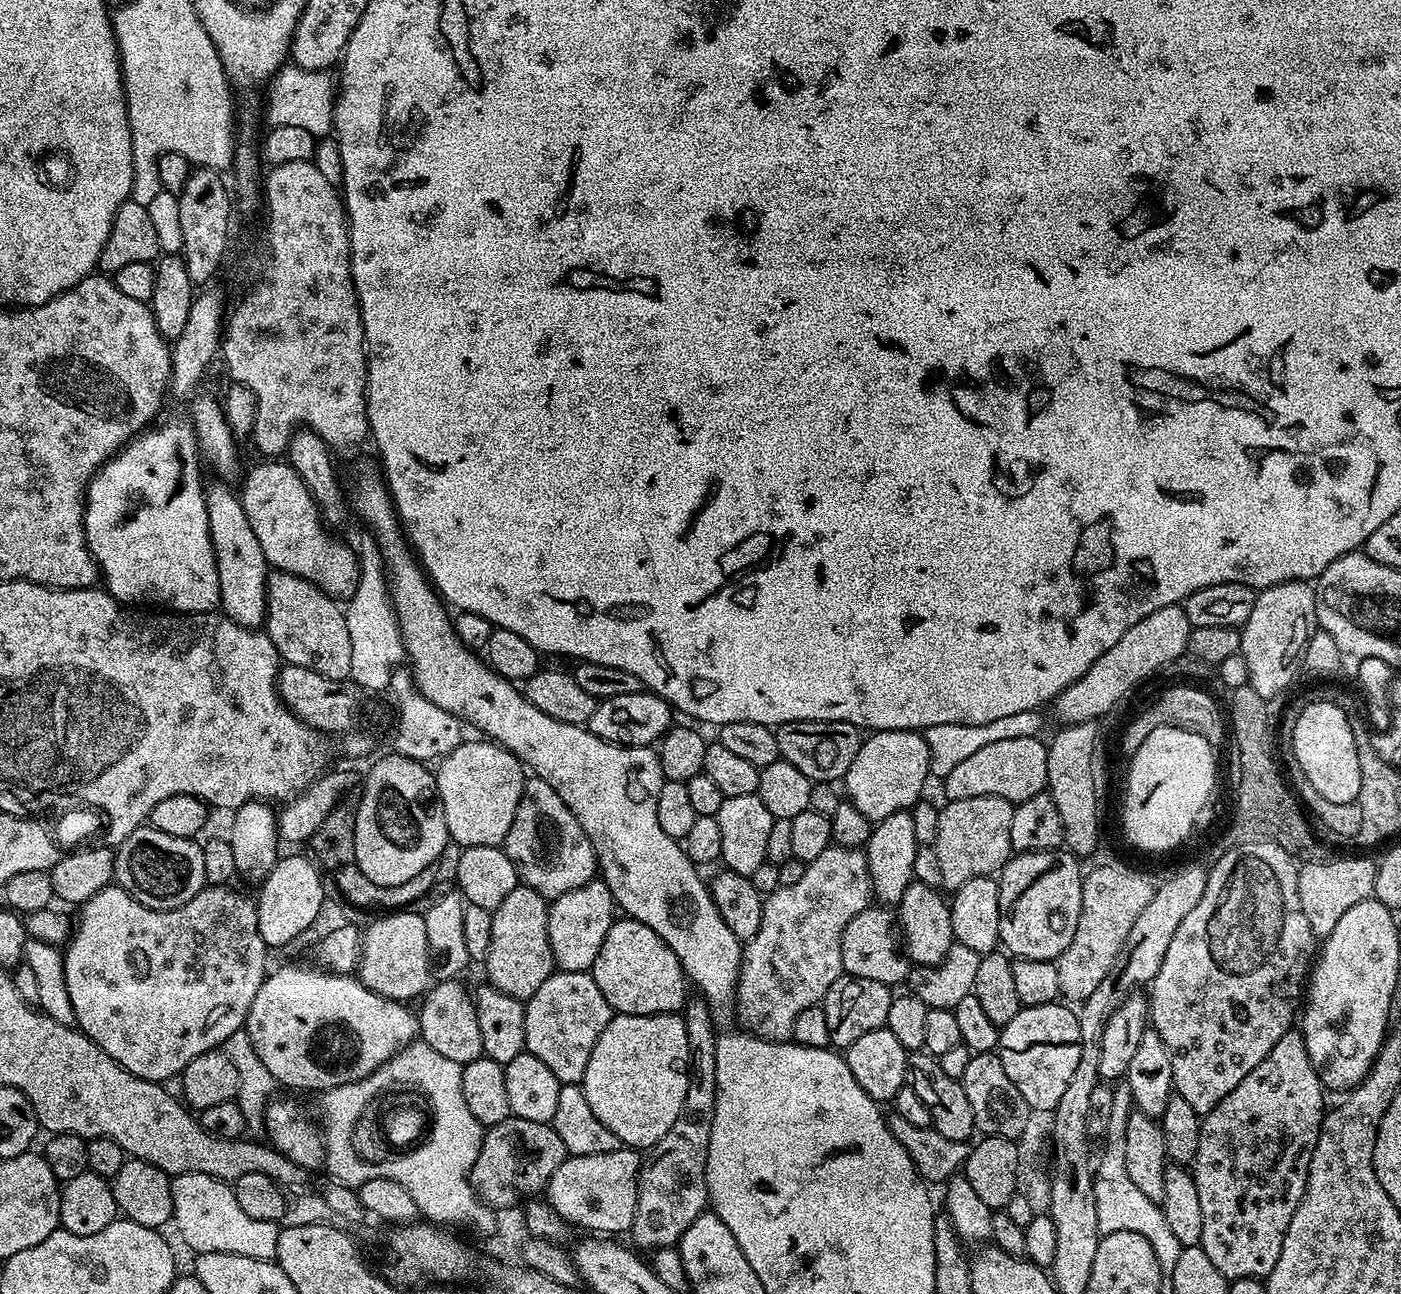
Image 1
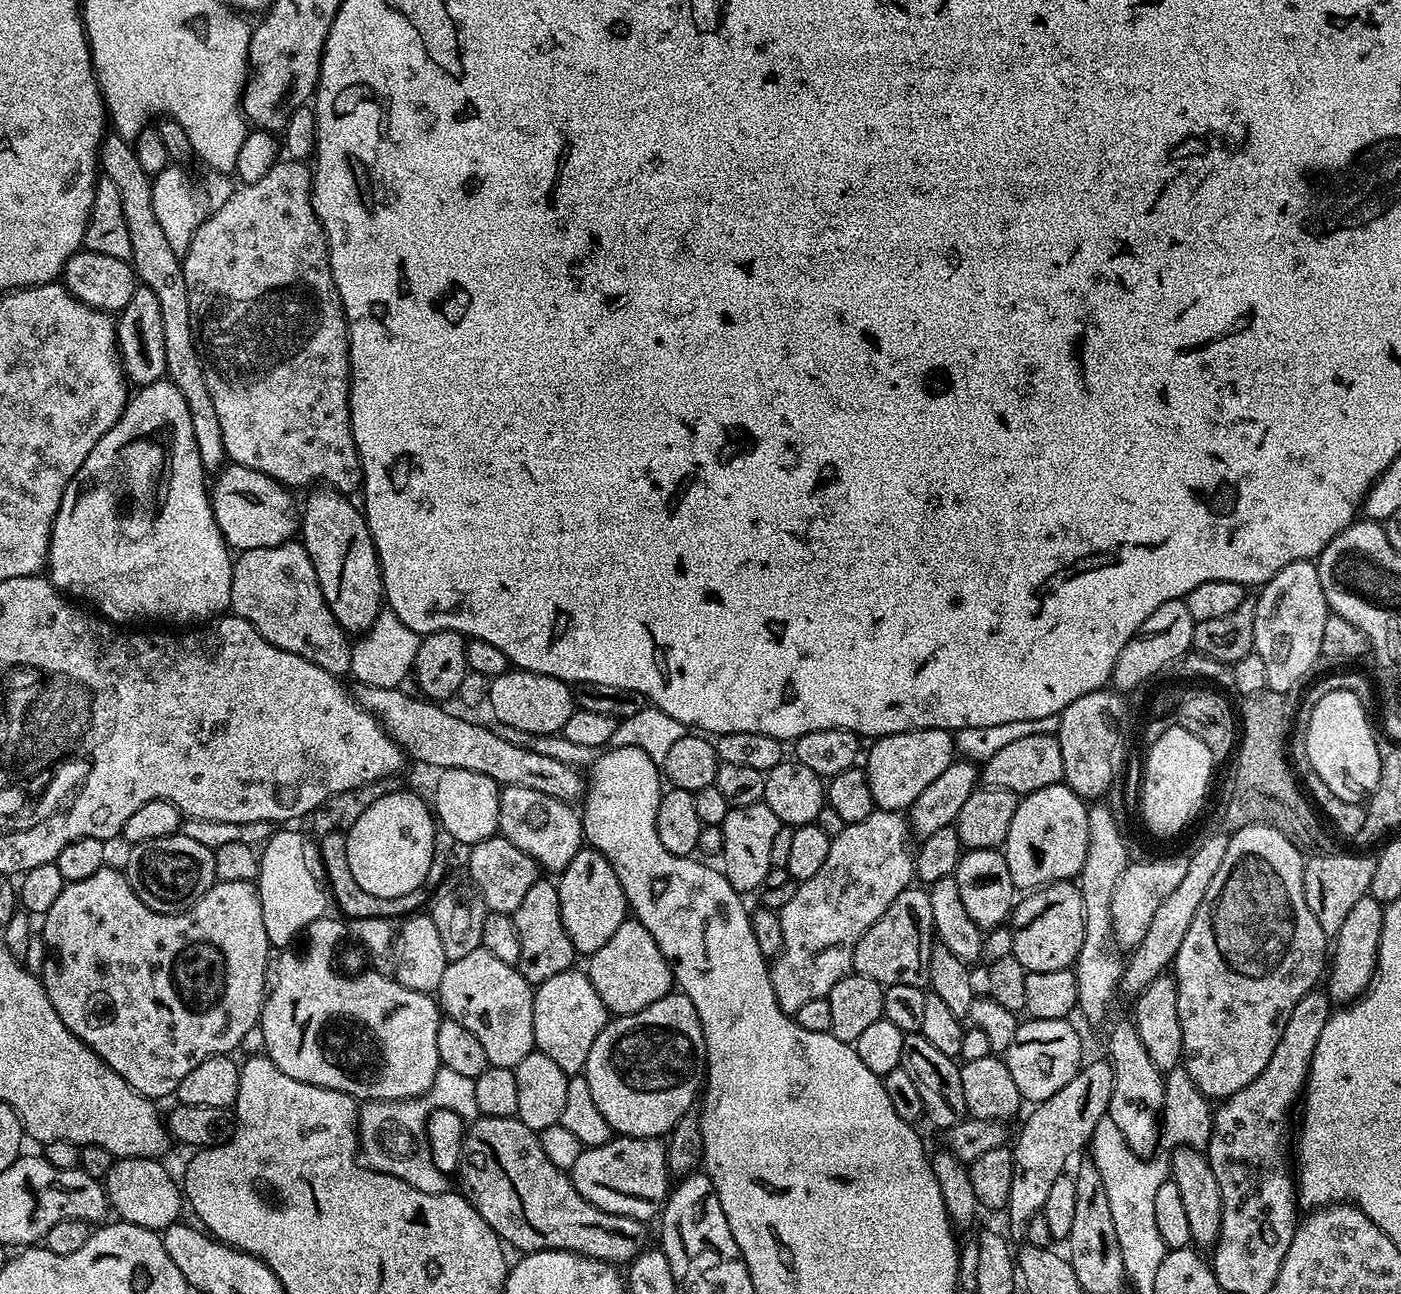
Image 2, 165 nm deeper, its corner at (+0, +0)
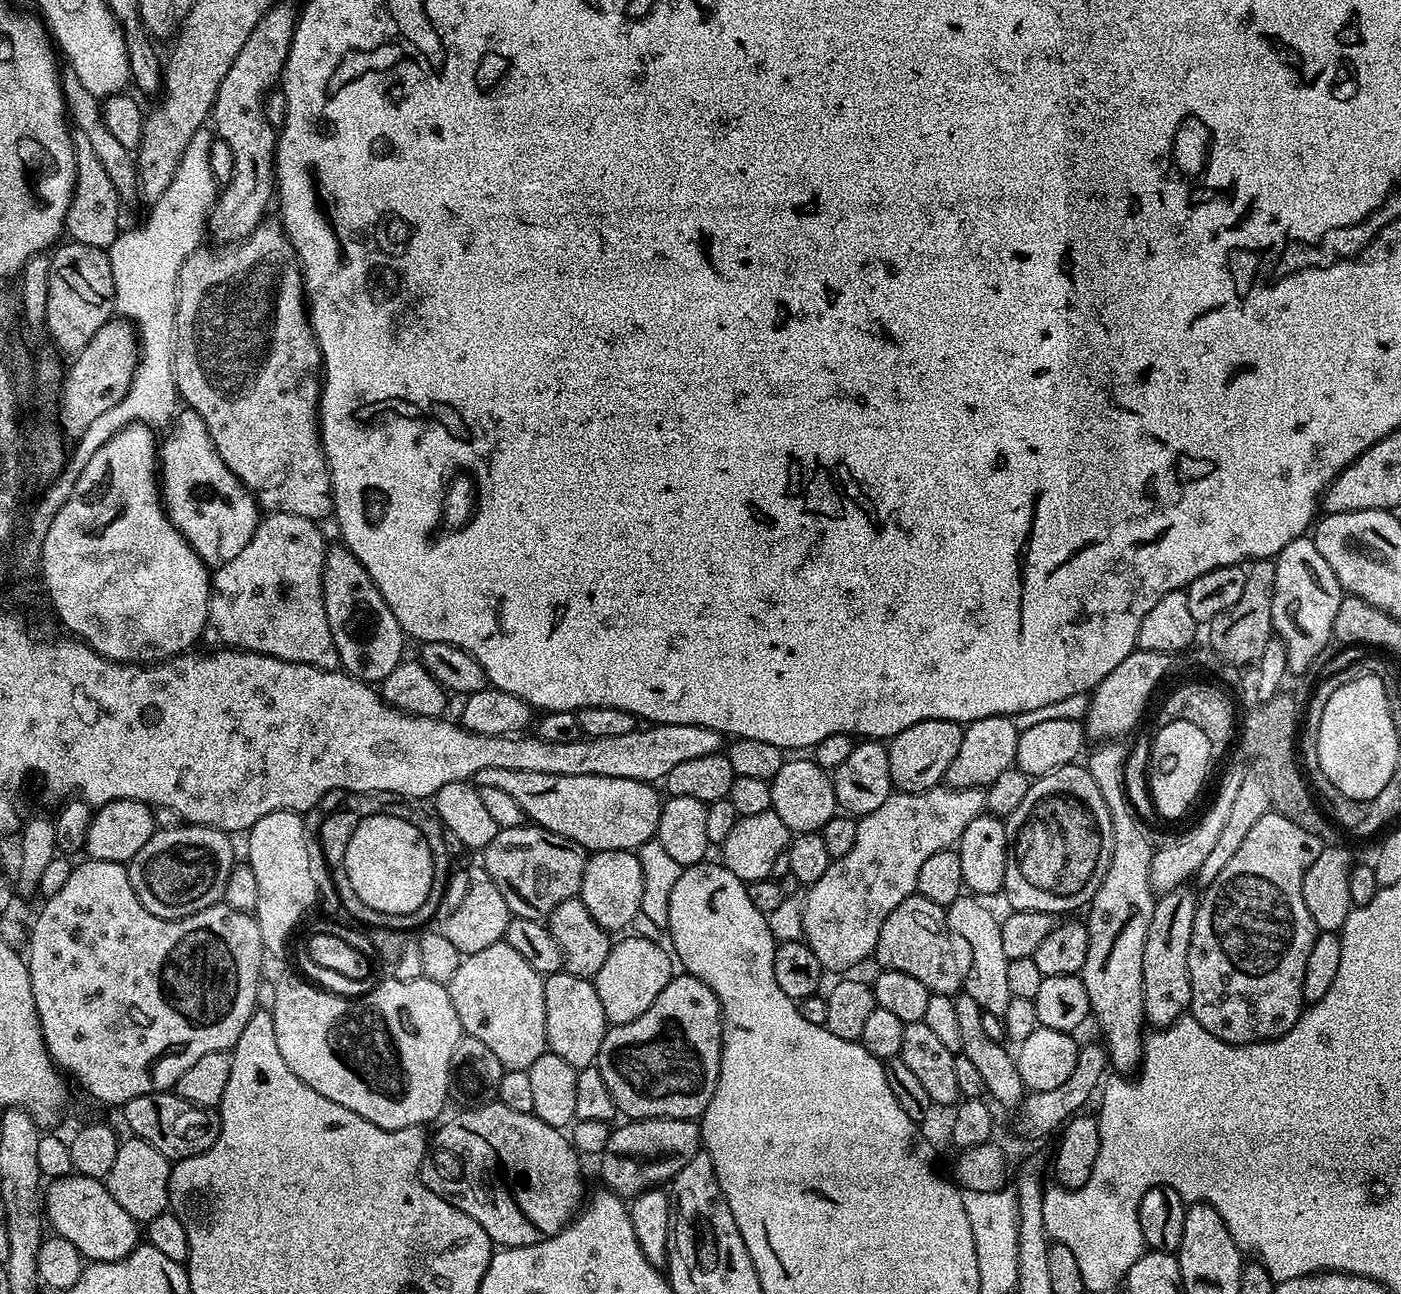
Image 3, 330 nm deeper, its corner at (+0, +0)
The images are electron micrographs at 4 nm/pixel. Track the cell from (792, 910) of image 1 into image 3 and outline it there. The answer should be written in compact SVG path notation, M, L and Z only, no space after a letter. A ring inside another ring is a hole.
M937 786L935 788L927 788L924 792L902 792L893 791L890 798L886 798L886 802L882 802L882 806L878 806L878 810L874 810L870 814L859 817L858 820L858 838L854 842L853 848L842 858L833 860L828 865L826 874L822 874L822 878L818 878L818 882L814 882L807 889L808 896L803 897L804 909L802 910L802 937L804 943L810 946L810 950L814 954L814 958L818 958L818 962L824 967L825 973L842 972L844 974L847 968L852 968L855 964L860 964L864 959L871 957L876 951L876 943L878 942L878 934L882 930L882 922L886 922L886 918L890 914L890 910L894 910L894 906L898 906L906 897L916 892L916 883L918 882L918 873L926 858L930 858L930 854L938 854L942 850L952 848L957 843L962 834L962 830L966 830L966 826L970 826L970 822L974 817L981 815L985 811L983 788L950 788L947 786Z

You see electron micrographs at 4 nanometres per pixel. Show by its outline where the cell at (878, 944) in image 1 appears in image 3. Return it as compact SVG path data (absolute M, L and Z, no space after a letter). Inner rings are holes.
M913 894L905 898L882 922L882 930L878 934L874 960L884 970L898 970L902 974L910 974L910 978L918 978L929 993L937 992L943 996L952 996L961 991L965 965L960 965L960 956L956 953L957 941L948 928L945 909L939 904L930 902L930 898L922 898Z

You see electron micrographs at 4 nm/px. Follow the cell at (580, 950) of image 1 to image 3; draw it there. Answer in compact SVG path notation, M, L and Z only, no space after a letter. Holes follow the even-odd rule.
M602 850L594 852L589 855L584 867L578 898L590 912L590 918L598 922L598 926L602 926L610 934L620 934L625 931L623 928L632 919L640 916L643 881L642 866L638 862L635 851Z

